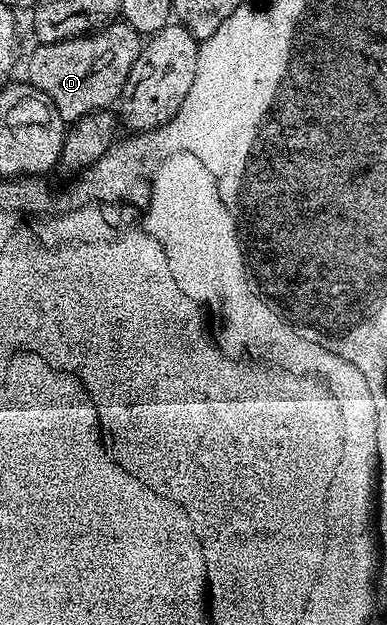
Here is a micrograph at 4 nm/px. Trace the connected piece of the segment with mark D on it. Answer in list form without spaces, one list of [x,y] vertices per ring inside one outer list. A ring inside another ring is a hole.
[[[117,20],[88,35],[35,45],[25,75],[32,86],[51,100],[64,122],[71,124],[80,117],[109,109],[119,99],[141,45],[142,36],[128,23]]]

